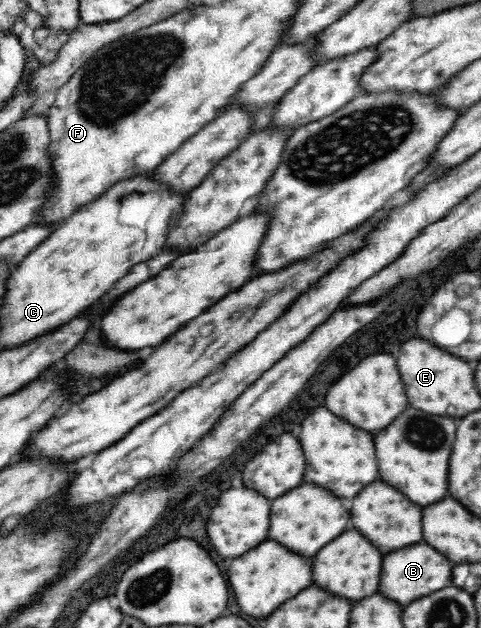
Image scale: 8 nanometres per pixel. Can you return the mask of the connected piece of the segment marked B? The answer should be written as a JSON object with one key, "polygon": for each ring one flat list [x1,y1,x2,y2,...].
{"polygon":[[414,544,404,550,392,552,384,556,384,570,380,570,380,594,384,598,392,598,400,604,410,604,422,596,442,590,450,582,452,566,446,558,442,558,432,546,428,544]]}

